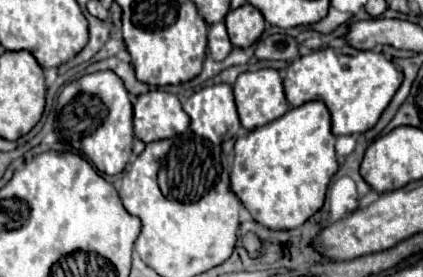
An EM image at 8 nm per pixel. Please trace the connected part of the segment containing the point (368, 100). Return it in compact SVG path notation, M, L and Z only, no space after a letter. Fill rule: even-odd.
M330 47L298 57L288 65L284 77L286 99L292 107L314 99L328 105L334 135L354 135L372 129L400 85L400 69L382 53L358 51L356 55L338 55Z

